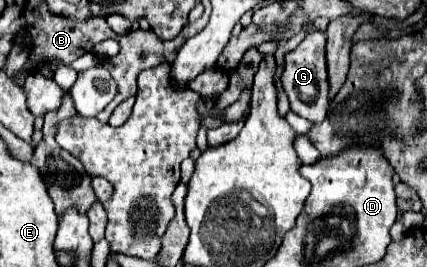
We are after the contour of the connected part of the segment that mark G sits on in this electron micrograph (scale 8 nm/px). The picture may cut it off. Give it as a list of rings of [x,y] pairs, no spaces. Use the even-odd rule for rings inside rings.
[[[309,31],[305,39],[289,53],[285,53],[285,65],[281,73],[281,87],[285,89],[291,111],[299,117],[311,119],[313,123],[321,123],[327,115],[329,107],[329,81],[327,81],[327,65],[325,65],[325,41],[327,37],[321,31]]]

